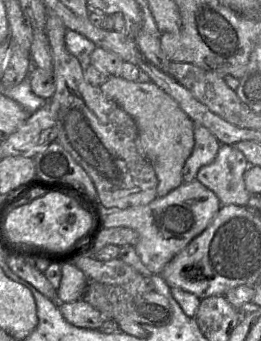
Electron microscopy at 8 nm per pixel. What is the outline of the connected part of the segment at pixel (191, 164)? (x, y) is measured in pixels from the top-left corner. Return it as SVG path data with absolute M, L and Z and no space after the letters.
M195 124L194 140L193 151L182 171L184 183L195 180L199 169L215 160L222 145L210 130L200 124Z

